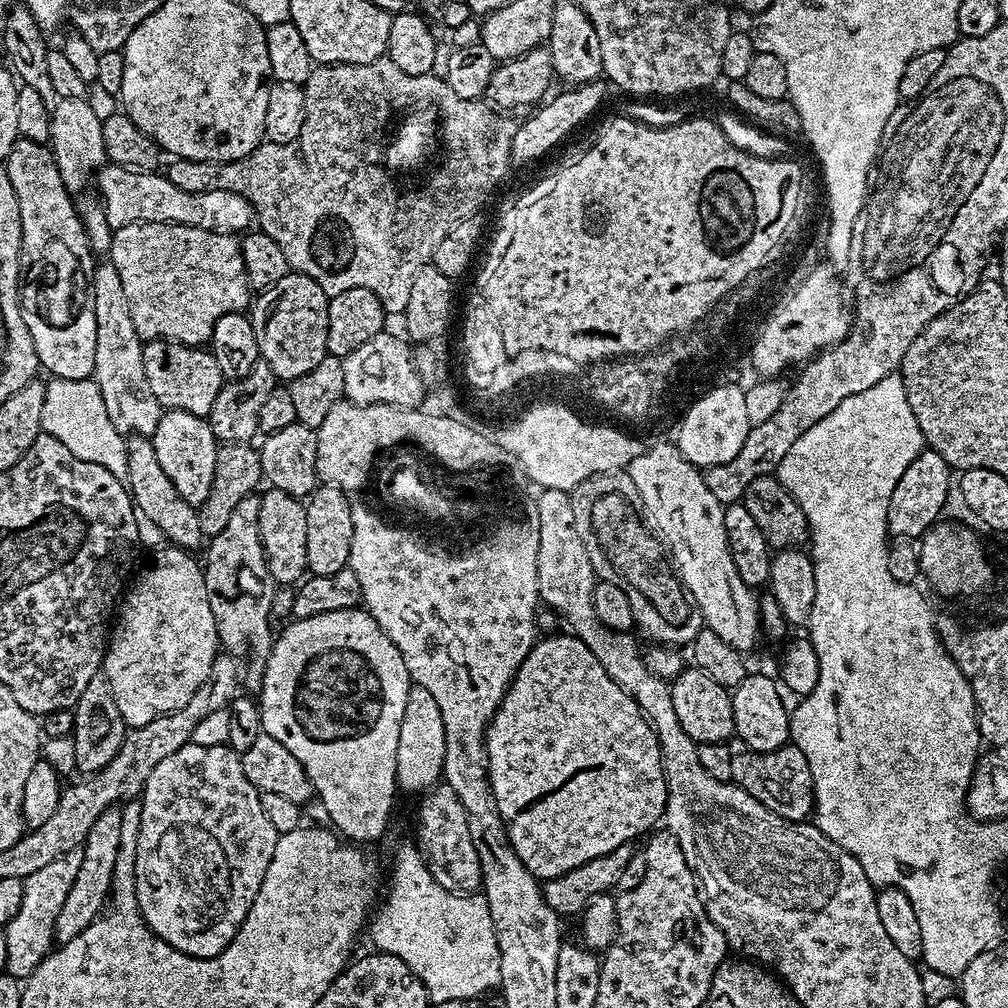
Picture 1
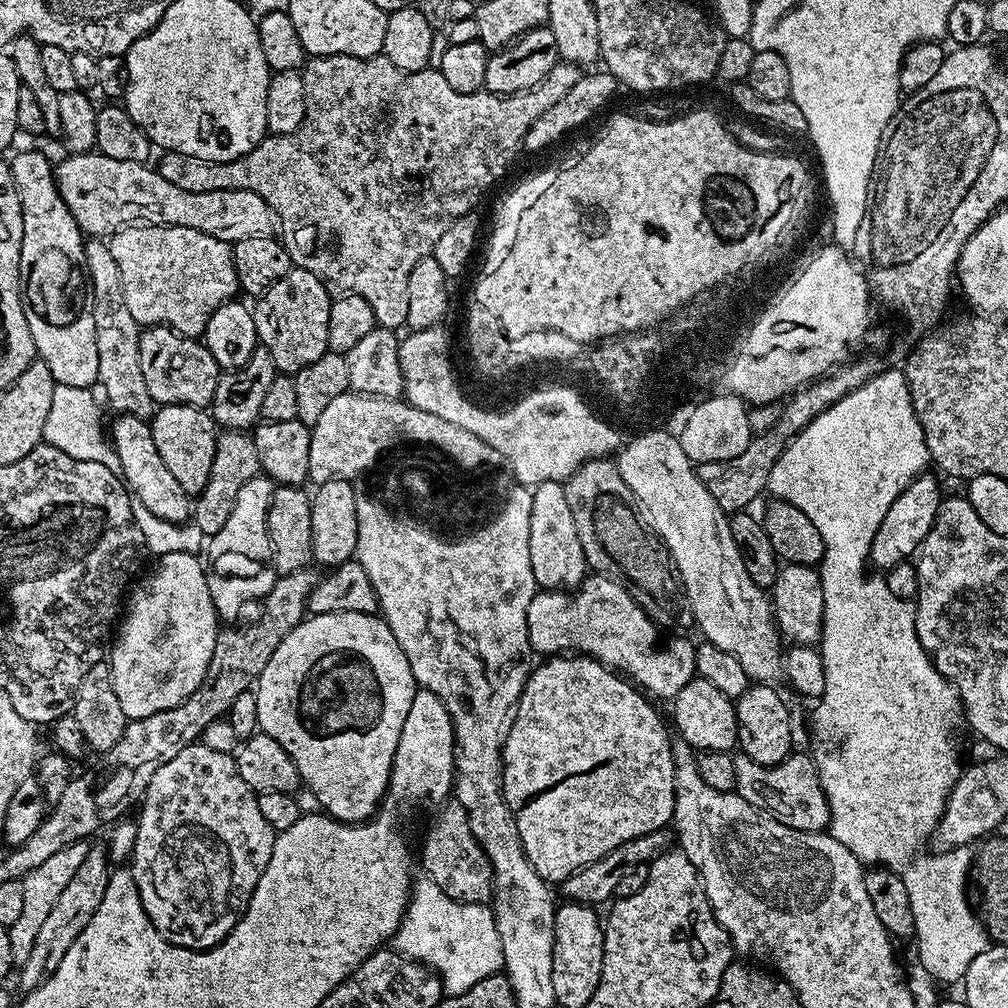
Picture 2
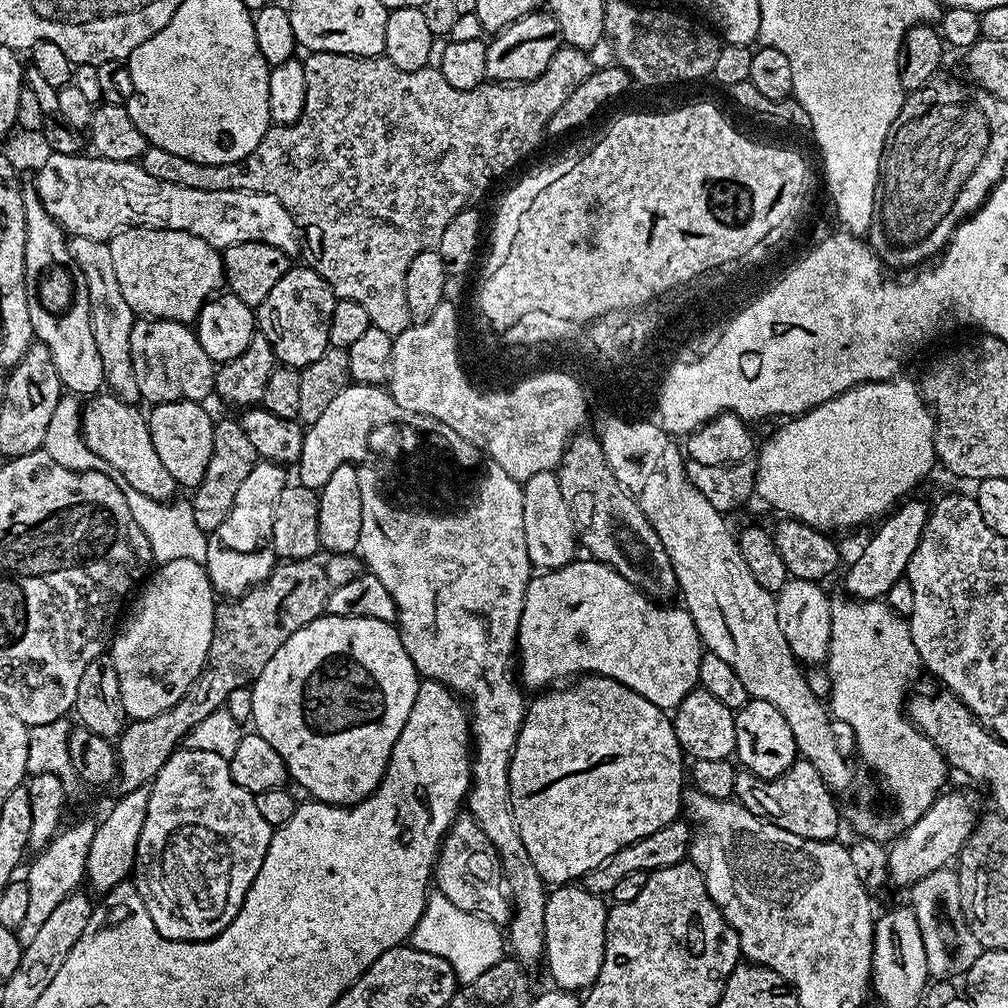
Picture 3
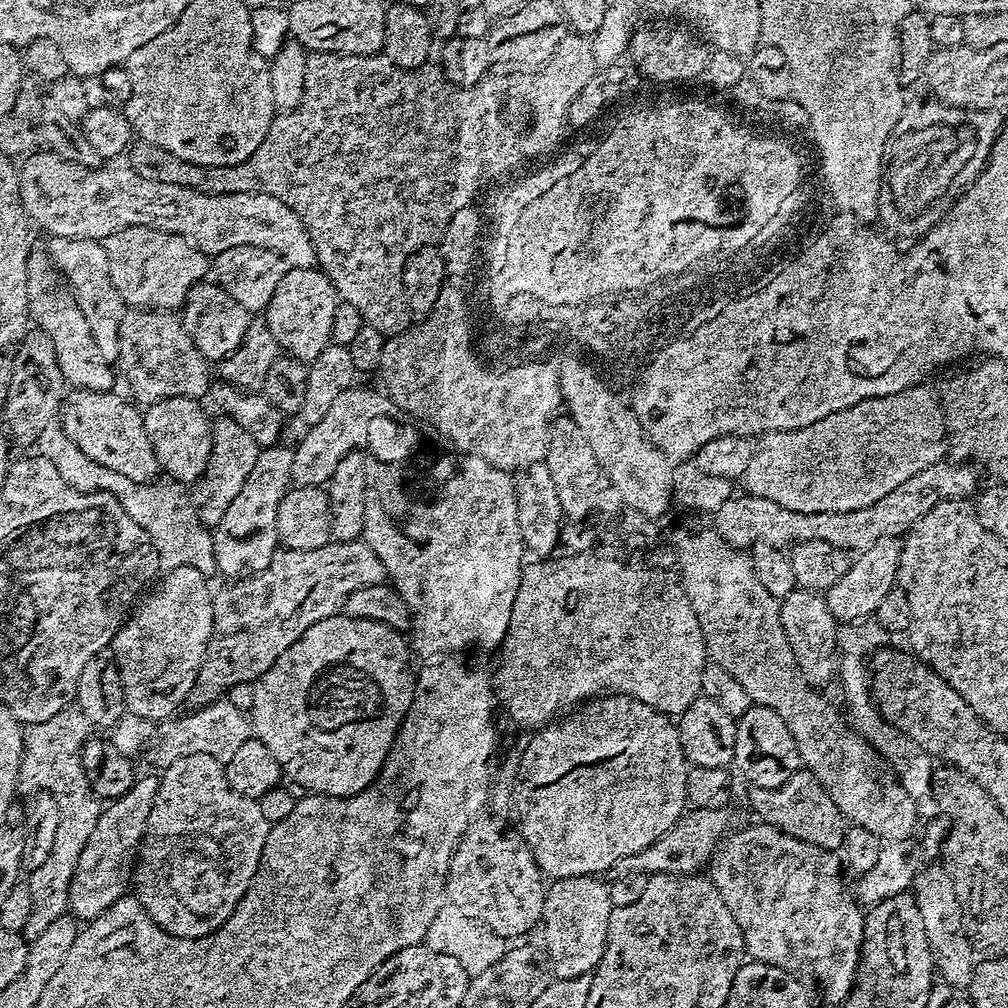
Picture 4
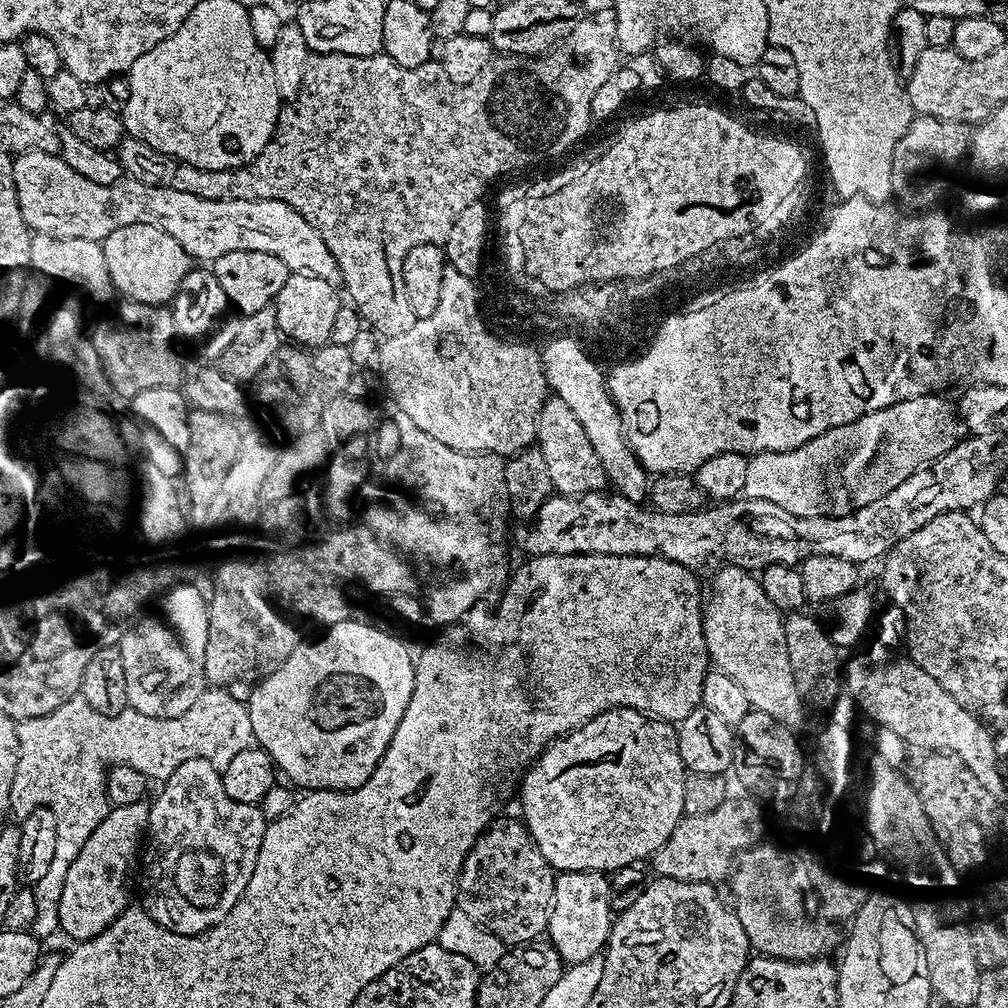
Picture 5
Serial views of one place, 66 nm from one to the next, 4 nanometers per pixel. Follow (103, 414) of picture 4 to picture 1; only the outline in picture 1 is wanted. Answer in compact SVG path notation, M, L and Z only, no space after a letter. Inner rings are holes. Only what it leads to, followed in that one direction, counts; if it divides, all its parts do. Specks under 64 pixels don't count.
M131 435L127 439L128 446L128 484L133 501L136 506L142 508L142 511L148 518L151 518L163 537L177 547L185 550L196 550L201 542L204 542L204 532L201 529L201 520L199 511L174 489L174 484L166 476L166 472L158 462L157 452L153 448L149 437Z

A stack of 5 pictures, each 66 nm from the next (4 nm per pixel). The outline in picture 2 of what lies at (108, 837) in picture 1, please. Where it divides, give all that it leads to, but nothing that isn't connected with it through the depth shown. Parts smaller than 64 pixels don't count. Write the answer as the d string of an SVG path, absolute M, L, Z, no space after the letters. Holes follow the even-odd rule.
M103 843L92 844L86 854L86 862L74 870L74 878L70 878L70 883L66 885L66 890L62 890L62 895L58 902L50 909L50 915L46 917L46 923L38 930L38 939L34 942L34 947L30 950L30 958L19 965L20 984L24 990L37 988L54 970L58 970L58 962L66 958L66 950L74 946L74 938L86 930L86 922L94 918L94 910L102 906L102 897L106 895L108 885L108 873L110 871L110 857L108 849Z

